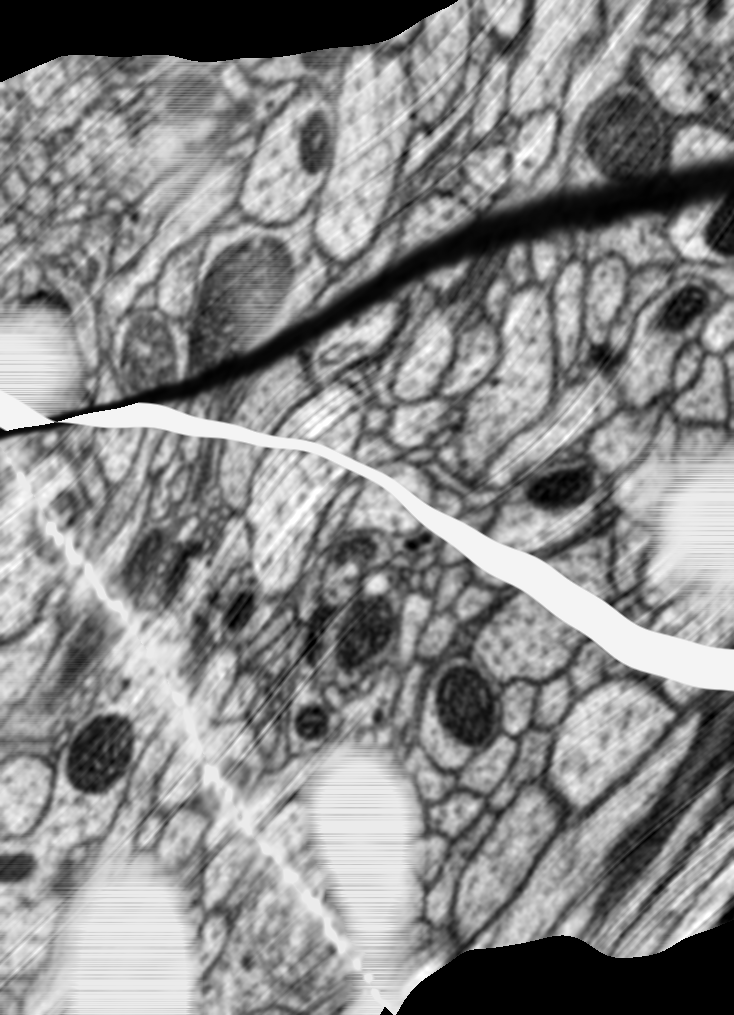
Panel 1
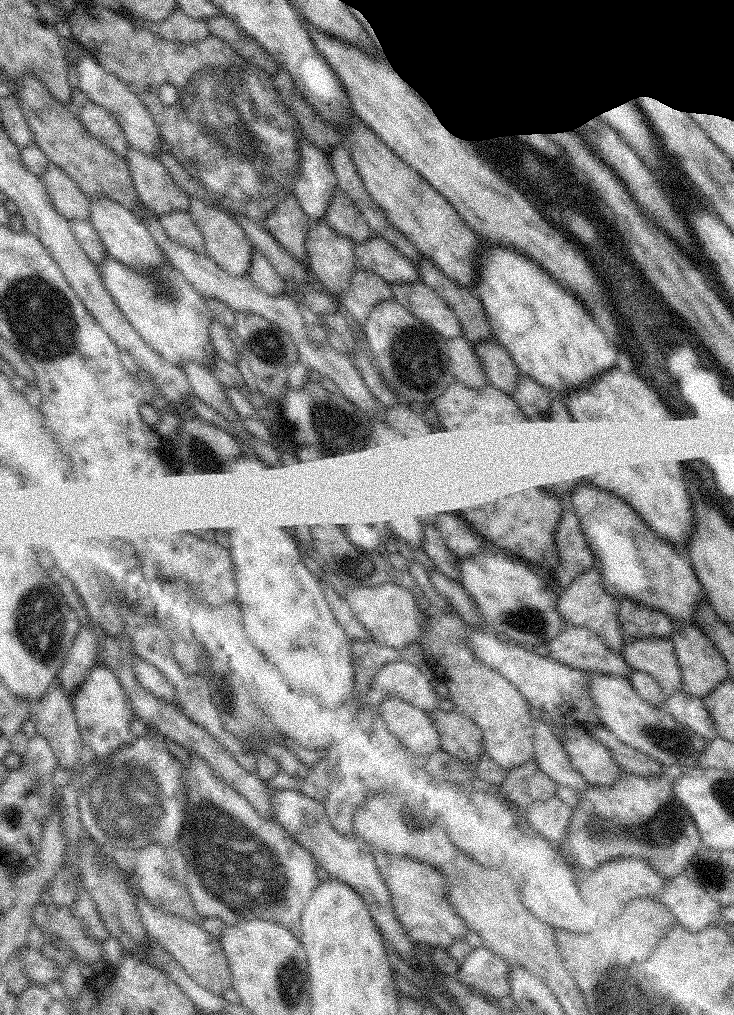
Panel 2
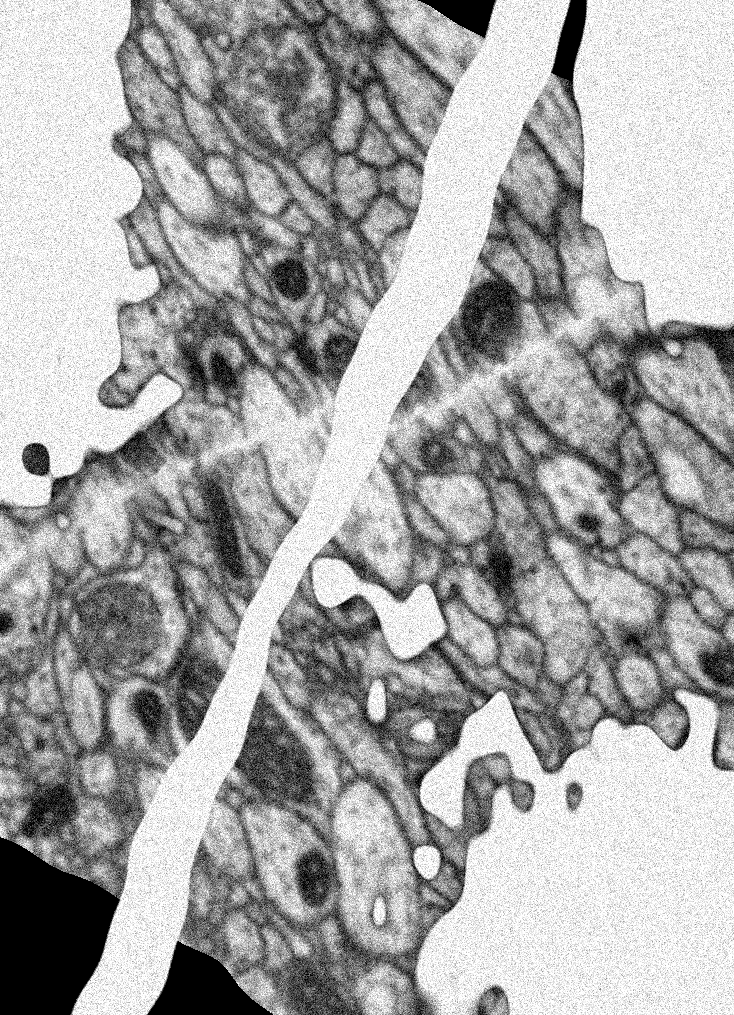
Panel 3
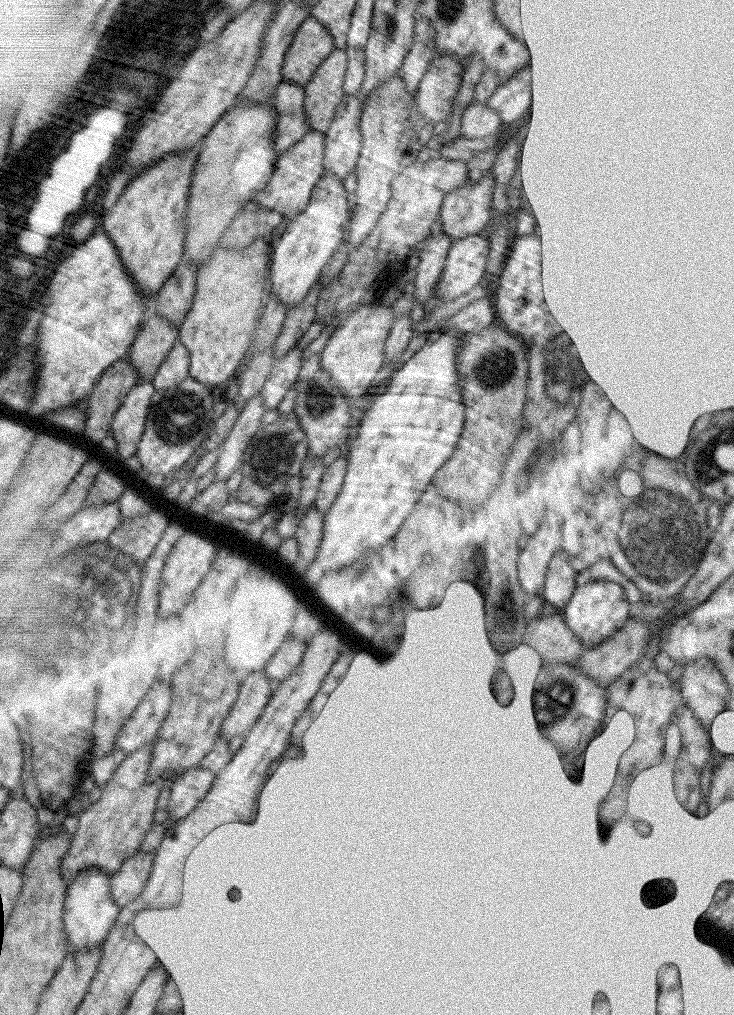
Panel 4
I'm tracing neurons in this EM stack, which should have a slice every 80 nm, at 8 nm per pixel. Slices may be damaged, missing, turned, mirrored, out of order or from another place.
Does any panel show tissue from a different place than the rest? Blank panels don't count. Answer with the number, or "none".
none

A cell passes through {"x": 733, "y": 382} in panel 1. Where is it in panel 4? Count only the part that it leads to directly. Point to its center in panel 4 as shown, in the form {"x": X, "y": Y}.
{"x": 314, "y": 44}

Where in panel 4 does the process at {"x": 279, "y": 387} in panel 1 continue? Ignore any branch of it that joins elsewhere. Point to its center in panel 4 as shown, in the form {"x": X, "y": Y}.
{"x": 494, "y": 368}

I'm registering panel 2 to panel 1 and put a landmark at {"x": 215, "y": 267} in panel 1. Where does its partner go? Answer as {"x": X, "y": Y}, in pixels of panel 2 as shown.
{"x": 203, "y": 888}

